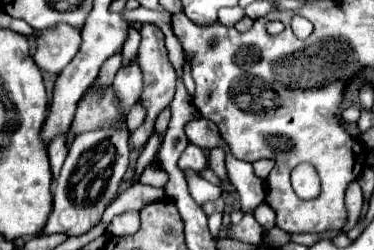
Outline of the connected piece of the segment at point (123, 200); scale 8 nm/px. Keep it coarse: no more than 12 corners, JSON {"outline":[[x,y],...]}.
{"outline":[[136,183],[120,193],[102,215],[110,223],[128,209],[164,199],[164,189]]}

